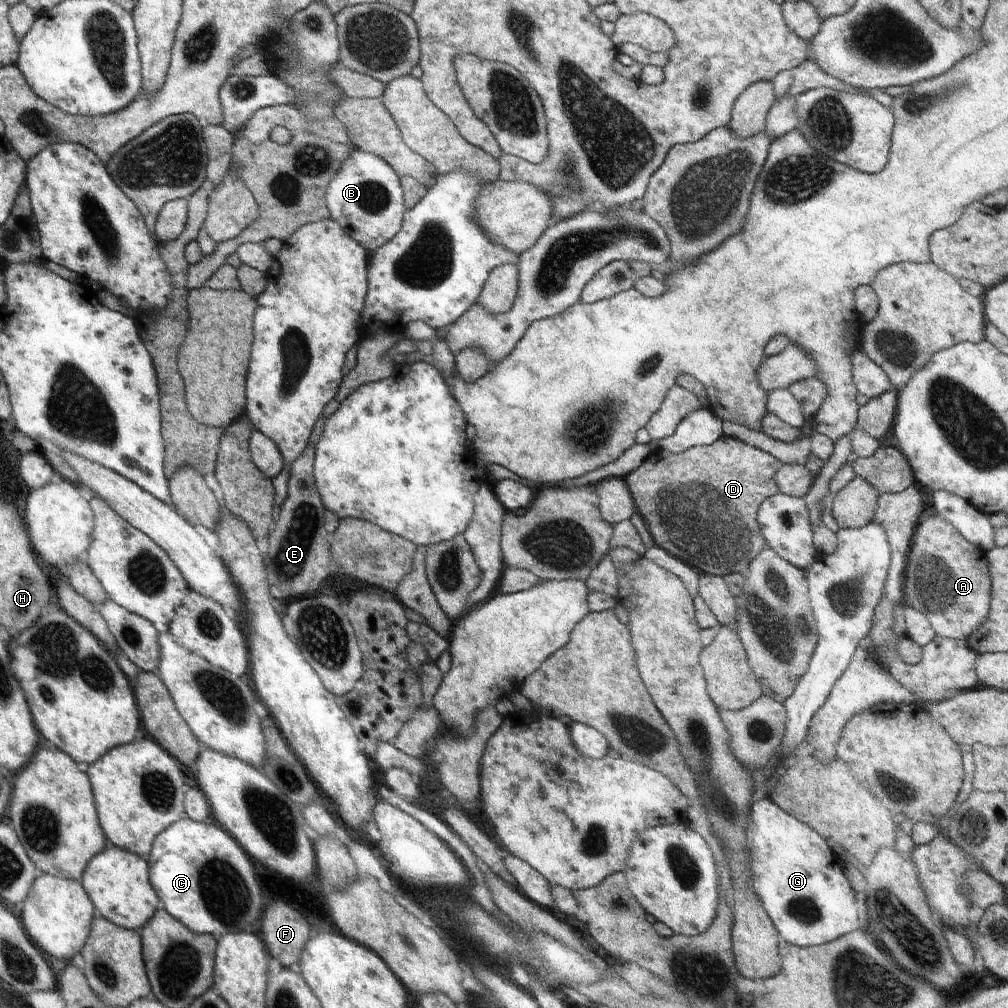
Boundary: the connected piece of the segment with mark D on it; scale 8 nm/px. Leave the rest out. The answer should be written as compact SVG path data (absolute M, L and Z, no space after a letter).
M723 435L713 444L697 445L679 454L652 449L643 464L623 480L634 500L636 512L647 524L655 545L699 573L723 578L731 573L744 575L748 572L750 562L766 548L757 513L764 500L778 493L778 486L773 479L782 465L760 448Z

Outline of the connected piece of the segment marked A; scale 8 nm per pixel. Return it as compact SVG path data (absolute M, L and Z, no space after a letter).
M940 516L924 517L912 536L904 582L905 604L926 616L937 636L962 641L984 624L990 612L991 581L986 552L971 544L950 522Z

